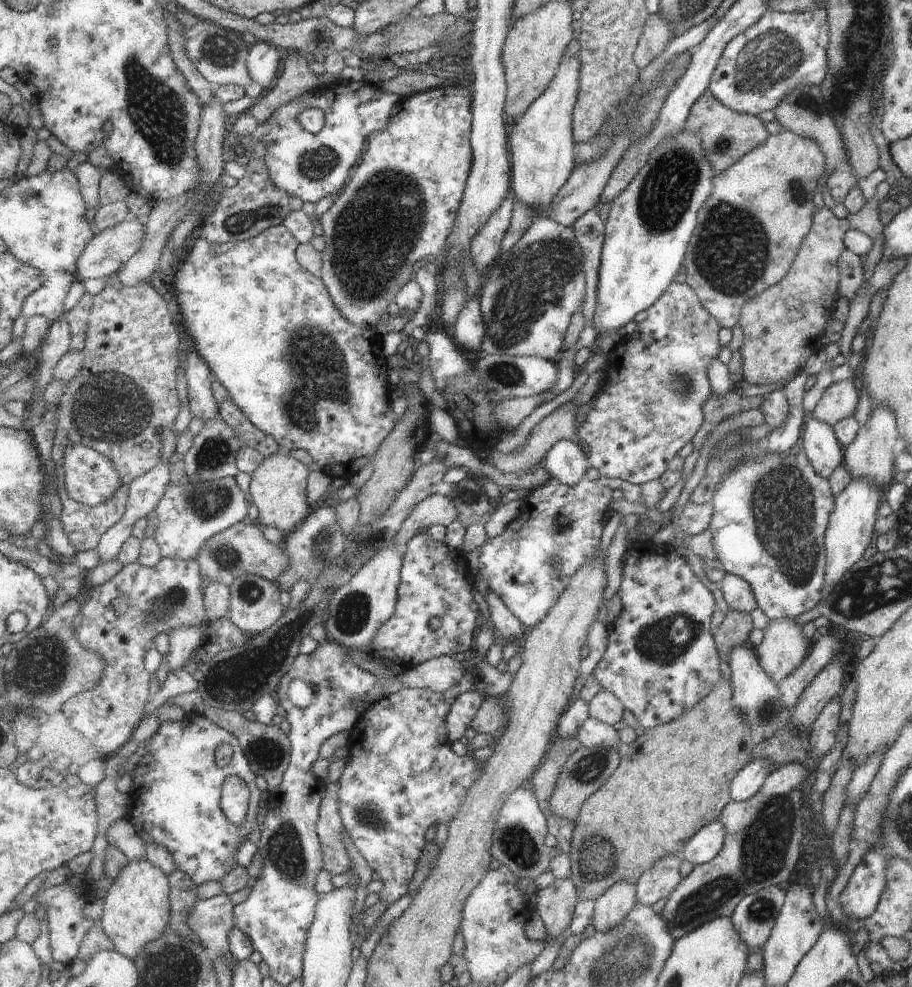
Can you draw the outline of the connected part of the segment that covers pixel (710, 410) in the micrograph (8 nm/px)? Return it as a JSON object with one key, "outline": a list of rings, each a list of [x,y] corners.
{"outline":[[[730,390],[730,392],[724,394],[724,396],[712,394],[712,396],[704,402],[704,406],[702,406],[702,410],[704,410],[704,422],[702,426],[700,426],[698,436],[692,440],[694,446],[693,452],[695,452],[695,450],[699,451],[702,448],[702,443],[719,423],[740,411],[760,409],[763,402],[764,395],[742,397],[734,390]]]}

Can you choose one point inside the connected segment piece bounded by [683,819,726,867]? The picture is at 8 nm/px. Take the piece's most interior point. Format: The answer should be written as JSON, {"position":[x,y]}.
{"position":[708,842]}

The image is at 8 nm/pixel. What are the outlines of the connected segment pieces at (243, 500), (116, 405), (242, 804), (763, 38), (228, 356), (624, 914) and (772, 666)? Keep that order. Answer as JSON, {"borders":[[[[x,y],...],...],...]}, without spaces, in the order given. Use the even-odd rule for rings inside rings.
{"borders":[[[[186,472],[179,483],[168,487],[166,496],[154,513],[153,517],[158,519],[155,536],[165,556],[174,560],[196,560],[210,538],[248,518],[250,503],[250,493],[244,493],[236,478],[194,482]]],[[[115,275],[105,281],[106,288],[95,295],[89,335],[84,349],[86,356],[84,370],[68,383],[66,394],[62,396],[59,404],[60,416],[53,448],[53,459],[57,465],[56,483],[63,503],[63,512],[59,518],[63,522],[63,530],[77,552],[98,549],[104,535],[124,520],[130,504],[130,484],[160,466],[162,448],[164,448],[160,430],[174,429],[182,406],[182,400],[178,396],[178,378],[176,378],[176,370],[180,366],[182,338],[178,334],[178,326],[172,316],[168,300],[154,288],[154,284],[146,282],[130,288],[122,284]],[[70,444],[89,446],[108,456],[109,460],[118,466],[123,481],[118,494],[112,500],[90,506],[72,498],[66,480],[66,447]]],[[[228,776],[222,798],[220,798],[220,809],[225,810],[226,816],[232,823],[242,826],[247,819],[250,807],[251,791],[244,779],[239,776]]],[[[827,10],[768,11],[758,22],[728,42],[709,83],[710,92],[724,106],[740,114],[774,110],[796,88],[819,86],[828,74]]],[[[280,225],[272,227],[271,229],[266,230],[258,237],[252,238],[252,240],[238,242],[238,243],[226,243],[226,244],[216,244],[214,242],[210,242],[206,238],[198,238],[195,241],[195,244],[192,248],[190,254],[188,254],[188,258],[184,261],[184,264],[179,264],[172,272],[172,277],[170,279],[170,284],[167,285],[167,288],[173,287],[176,290],[174,295],[178,306],[180,306],[182,323],[185,327],[185,331],[190,334],[190,337],[193,338],[195,343],[196,350],[202,354],[202,358],[210,364],[212,370],[214,372],[215,378],[218,379],[223,386],[227,388],[230,392],[231,398],[237,402],[238,406],[248,415],[248,418],[252,420],[252,422],[258,427],[261,428],[266,434],[271,434],[278,440],[278,442],[285,446],[288,450],[306,450],[313,460],[324,466],[324,470],[333,475],[336,479],[338,477],[344,477],[347,479],[353,479],[357,474],[360,474],[360,471],[364,470],[366,466],[370,466],[372,461],[374,460],[374,456],[378,454],[378,450],[380,450],[380,446],[382,446],[382,442],[394,432],[394,428],[396,428],[396,424],[398,424],[398,416],[396,416],[396,412],[394,412],[394,408],[392,408],[393,402],[390,400],[390,366],[388,365],[388,355],[383,347],[383,334],[380,334],[378,331],[379,328],[360,328],[360,326],[356,326],[354,322],[350,322],[348,318],[344,316],[343,312],[338,310],[338,306],[336,306],[336,302],[334,302],[334,298],[332,298],[332,294],[330,294],[330,290],[328,290],[328,286],[323,281],[322,278],[317,278],[314,274],[310,273],[300,262],[298,262],[298,256],[296,256],[296,252],[298,252],[298,248],[300,248],[300,241],[292,232],[288,226]]],[[[619,882],[600,900],[595,912],[596,931],[610,932],[620,926],[638,905],[638,885],[632,882]]],[[[794,619],[771,620],[764,630],[764,639],[753,648],[760,666],[776,686],[794,674],[810,651],[811,643]]]]}

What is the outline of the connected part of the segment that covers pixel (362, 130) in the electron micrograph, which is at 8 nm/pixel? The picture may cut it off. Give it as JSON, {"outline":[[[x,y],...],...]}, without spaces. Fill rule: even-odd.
{"outline":[[[342,79],[341,82],[323,86],[319,91],[306,92],[304,96],[281,106],[268,120],[271,130],[262,138],[268,150],[265,159],[272,174],[270,178],[292,198],[298,197],[304,202],[317,204],[326,196],[339,196],[349,183],[355,166],[362,162],[369,138],[374,132],[386,132],[390,128],[396,104],[402,99],[402,95],[386,92],[378,84]],[[309,108],[320,108],[325,114],[325,127],[318,134],[305,130],[298,121],[298,116]]]}

